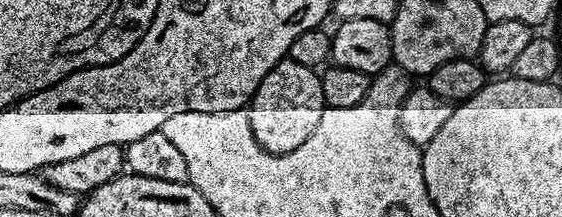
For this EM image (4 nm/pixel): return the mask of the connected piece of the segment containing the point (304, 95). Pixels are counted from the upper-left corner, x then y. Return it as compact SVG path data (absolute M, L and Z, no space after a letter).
M289 60L277 62L268 76L260 80L254 97L248 103L252 136L256 136L260 148L270 154L287 154L300 148L300 144L316 132L316 124L320 124L320 116L326 107L318 70L304 68L304 64Z

